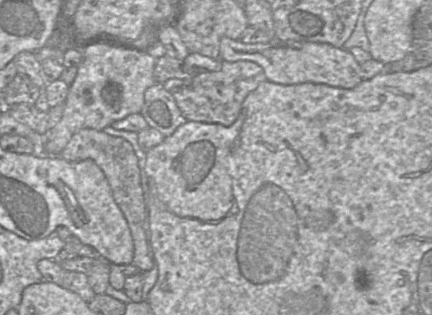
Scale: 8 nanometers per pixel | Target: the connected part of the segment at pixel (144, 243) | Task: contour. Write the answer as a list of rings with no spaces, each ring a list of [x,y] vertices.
[[[82,129],[71,137],[59,156],[68,162],[91,159],[103,171],[111,187],[114,201],[124,214],[131,231],[134,244],[132,264],[141,273],[151,270],[155,265],[151,246],[151,232],[141,186],[139,161],[132,145],[124,138],[110,136],[103,131]]]

